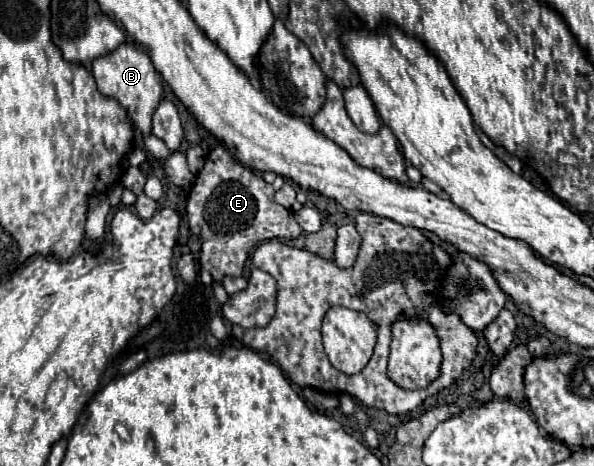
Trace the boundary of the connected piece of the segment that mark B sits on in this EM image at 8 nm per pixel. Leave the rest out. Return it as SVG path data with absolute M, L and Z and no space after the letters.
M121 44L119 48L115 48L113 52L109 52L107 56L101 56L93 62L91 66L91 74L97 82L97 90L107 96L107 98L115 98L125 110L129 120L133 122L135 128L139 128L143 134L151 132L151 116L161 100L161 78L157 76L151 58L139 50L133 44Z

